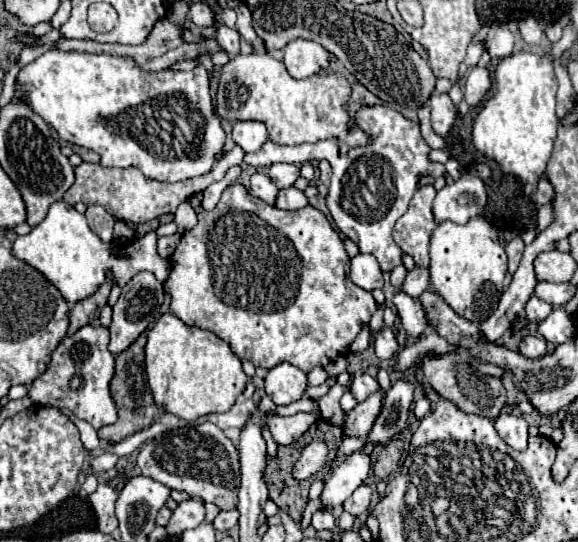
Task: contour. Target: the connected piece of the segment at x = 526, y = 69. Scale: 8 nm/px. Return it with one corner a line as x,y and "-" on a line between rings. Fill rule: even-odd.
532,52
512,54
502,58
494,70
496,94
486,100
484,108
474,120
472,140
478,152
496,160
506,174
518,176
522,182
538,184
552,154
556,140
556,90
552,60

